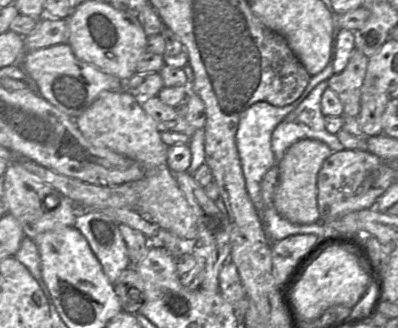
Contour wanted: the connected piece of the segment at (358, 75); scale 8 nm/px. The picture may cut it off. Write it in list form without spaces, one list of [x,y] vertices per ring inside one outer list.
[[[358,49],[350,55],[345,69],[328,79],[328,87],[338,96],[345,115],[358,117],[361,107],[362,85],[365,79],[369,58]]]

